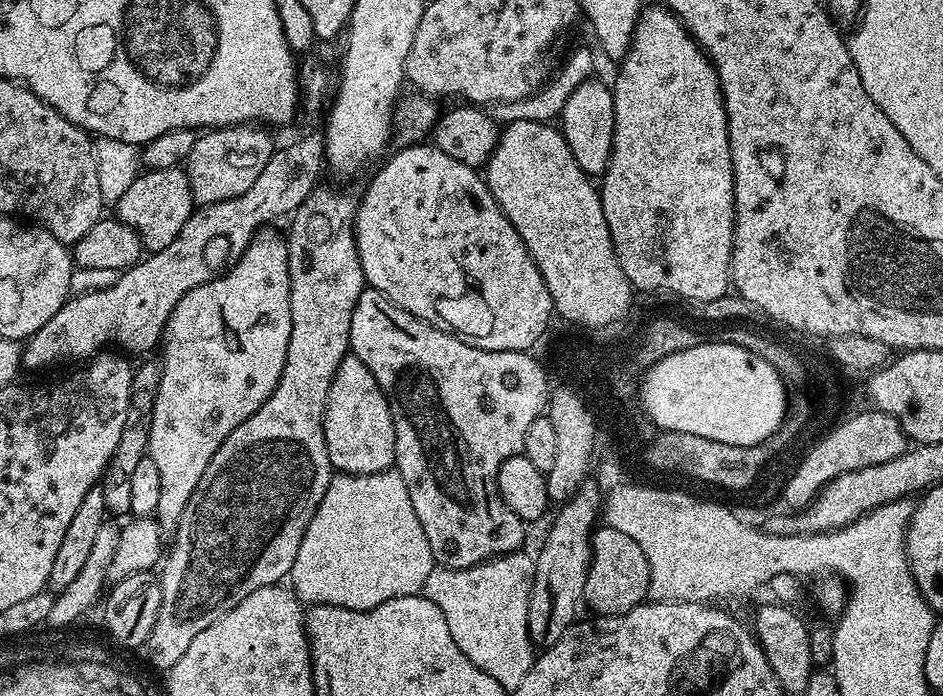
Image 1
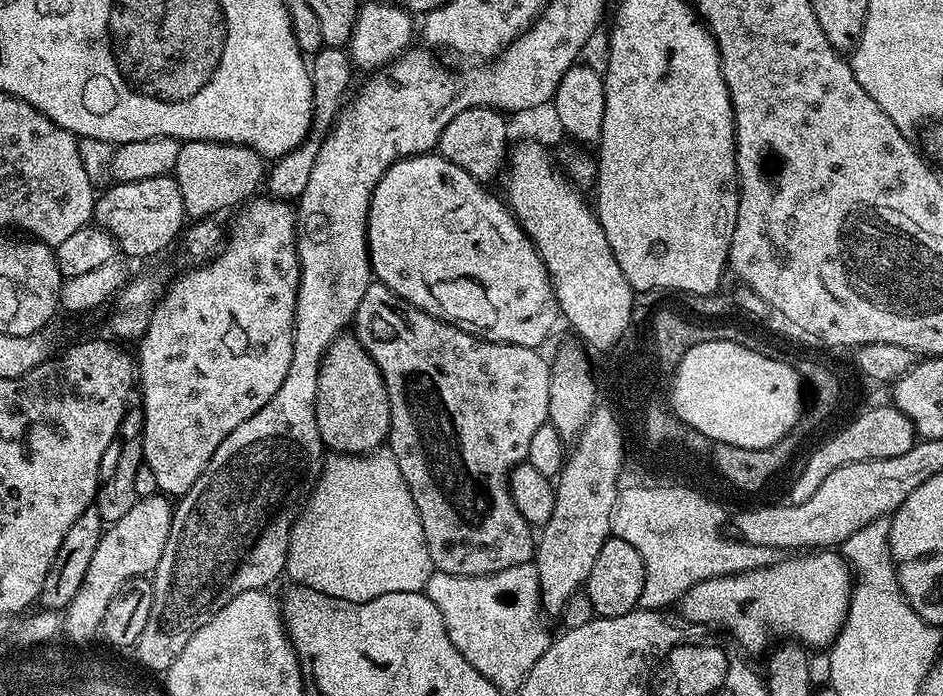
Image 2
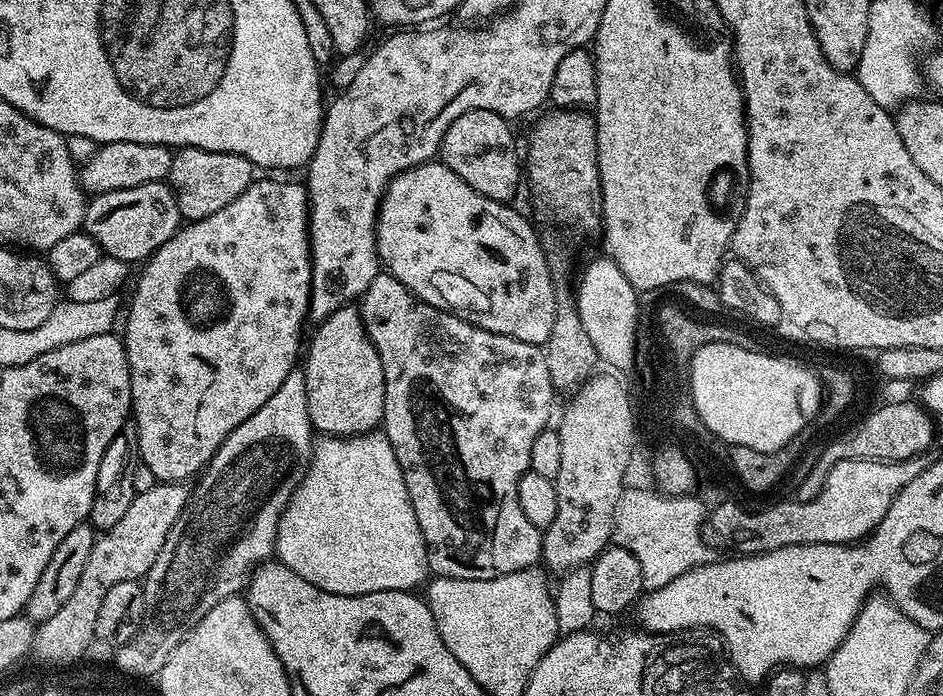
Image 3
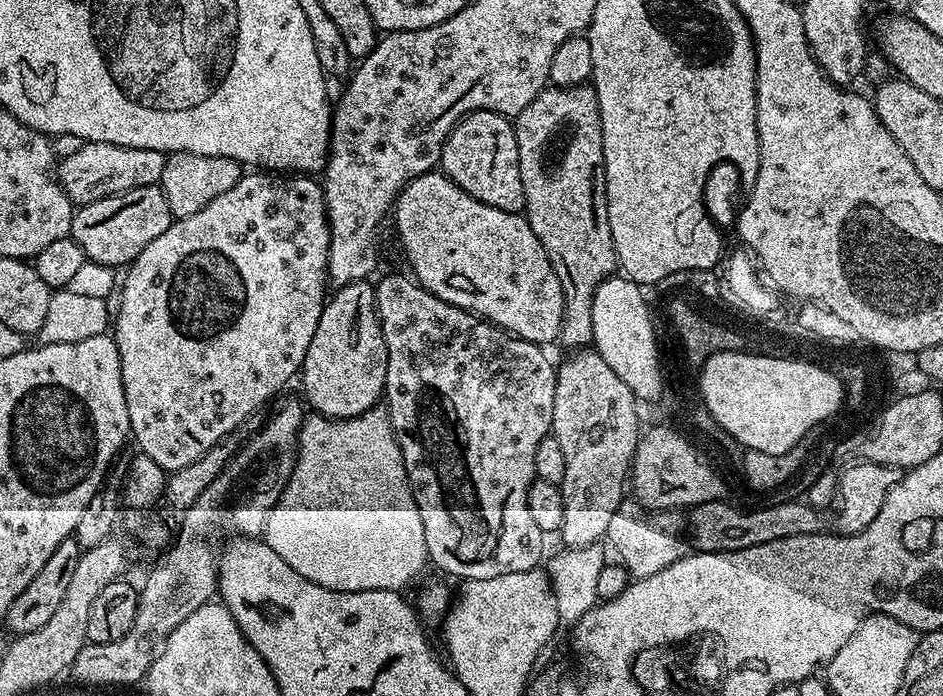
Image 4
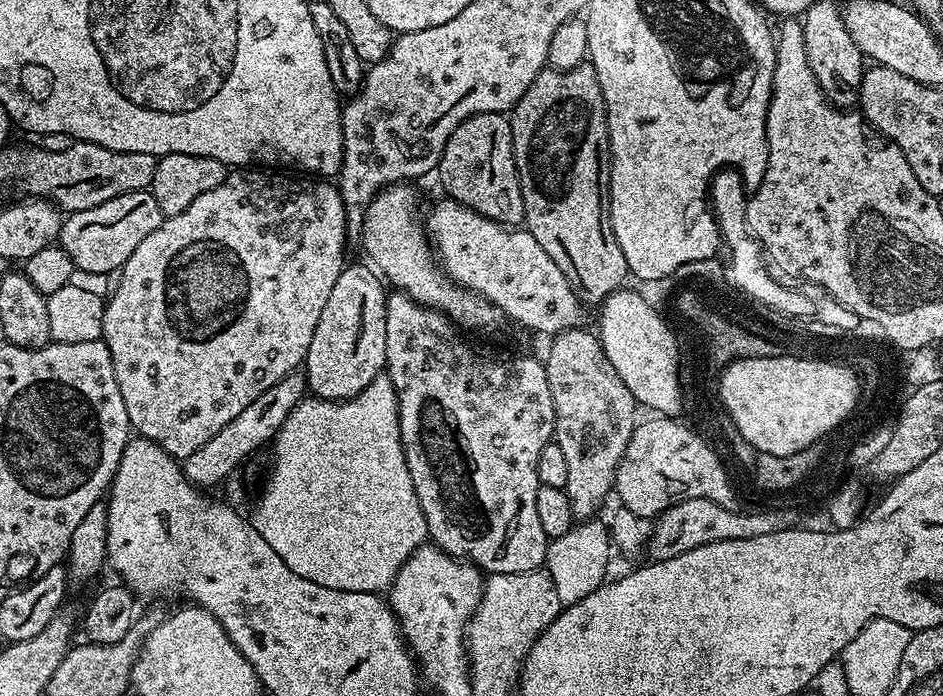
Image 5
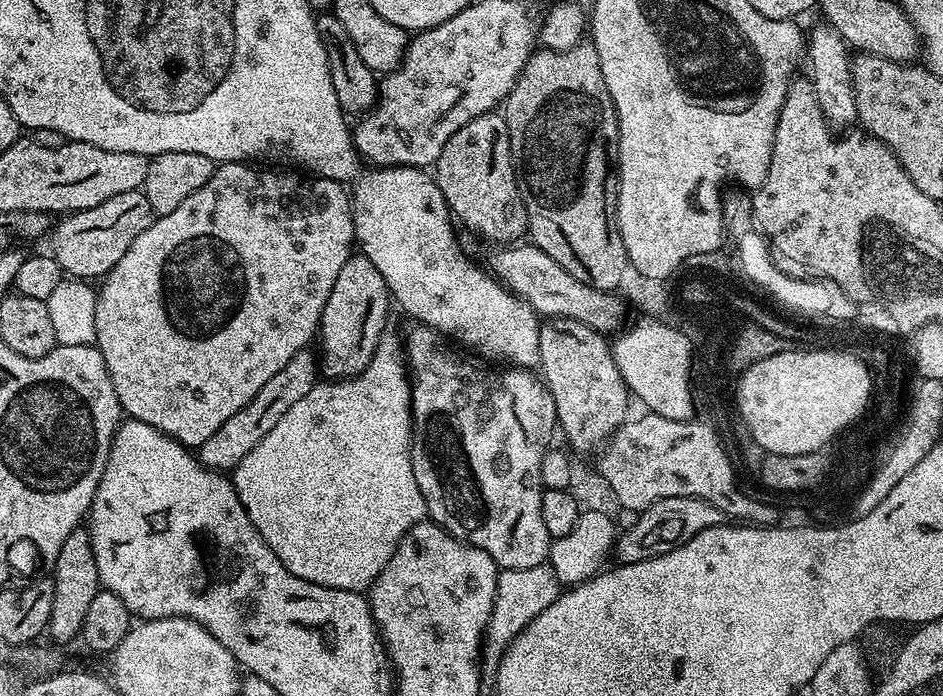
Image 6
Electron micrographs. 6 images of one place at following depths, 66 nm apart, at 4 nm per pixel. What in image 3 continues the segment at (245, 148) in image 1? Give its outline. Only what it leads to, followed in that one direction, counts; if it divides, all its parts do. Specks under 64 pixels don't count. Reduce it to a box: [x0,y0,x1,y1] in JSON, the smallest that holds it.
[167,148,254,221]

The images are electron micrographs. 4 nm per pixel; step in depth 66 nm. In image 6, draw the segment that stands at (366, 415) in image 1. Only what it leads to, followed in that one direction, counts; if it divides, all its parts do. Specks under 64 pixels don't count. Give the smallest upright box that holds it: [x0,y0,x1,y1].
[318,254,390,380]

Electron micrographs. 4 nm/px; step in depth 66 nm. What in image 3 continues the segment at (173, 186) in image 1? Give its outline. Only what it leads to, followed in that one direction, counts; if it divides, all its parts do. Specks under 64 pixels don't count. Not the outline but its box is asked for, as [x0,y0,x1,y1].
[83,182,182,262]

